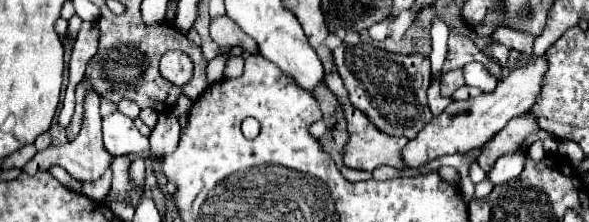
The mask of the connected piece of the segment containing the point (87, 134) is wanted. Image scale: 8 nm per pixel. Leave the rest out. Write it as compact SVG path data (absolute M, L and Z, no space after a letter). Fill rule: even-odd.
M87 90L85 94L85 104L83 104L83 126L81 132L77 134L75 140L67 142L65 146L49 146L43 152L37 152L35 156L22 168L22 171L29 175L35 175L38 171L47 171L51 166L57 165L65 168L75 180L87 182L87 180L97 180L109 166L113 156L105 150L103 138L101 138L101 114L99 114L99 100L101 96L95 90Z

